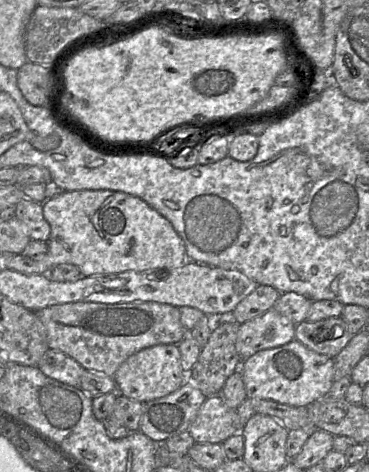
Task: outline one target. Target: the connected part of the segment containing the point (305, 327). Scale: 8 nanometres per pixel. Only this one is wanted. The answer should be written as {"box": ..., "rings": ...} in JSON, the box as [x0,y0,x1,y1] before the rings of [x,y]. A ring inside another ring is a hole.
{"box":[295,317,352,357],"rings":[[[342,317],[303,321],[295,327],[295,339],[313,352],[330,357],[335,357],[352,336]]]}

